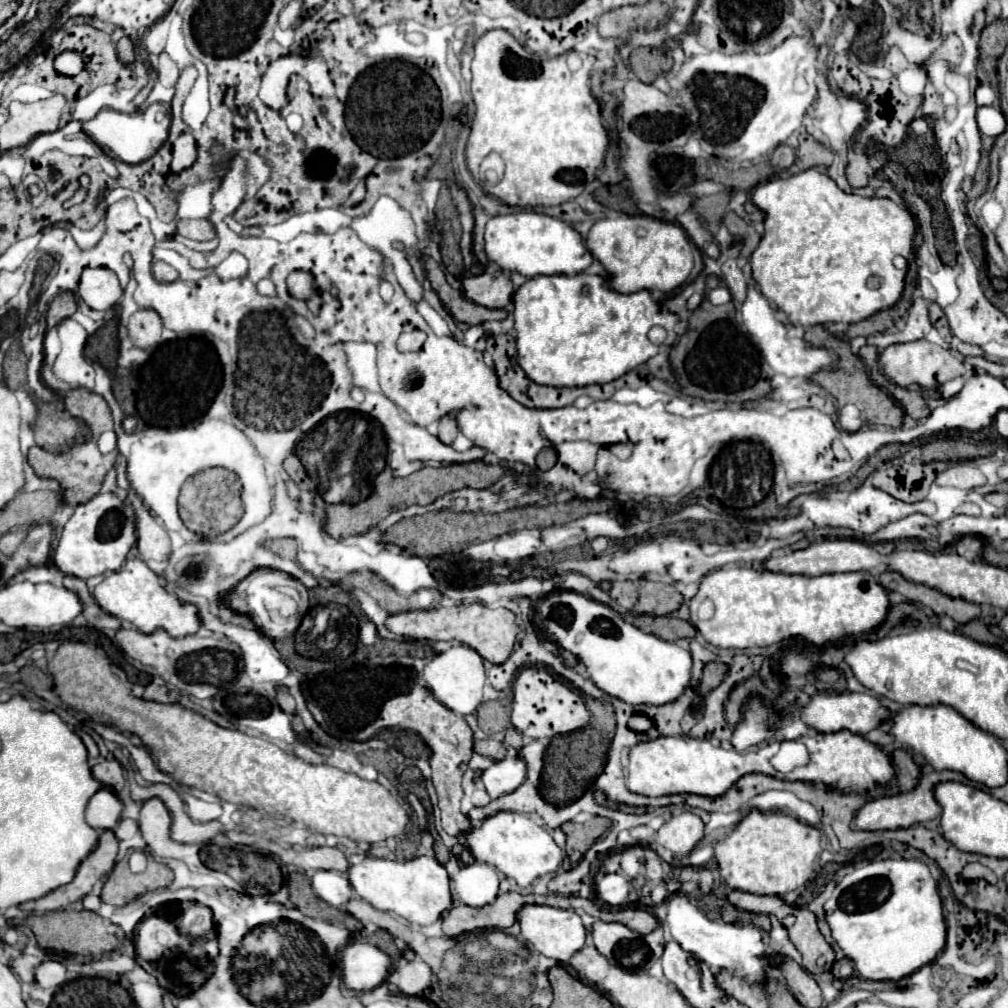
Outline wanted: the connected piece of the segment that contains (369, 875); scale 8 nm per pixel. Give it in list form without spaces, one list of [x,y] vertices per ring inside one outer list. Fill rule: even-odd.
[[[417,856],[413,860],[375,860],[365,858],[359,864],[349,866],[349,882],[371,906],[377,910],[391,910],[411,924],[429,926],[441,918],[451,906],[451,890],[447,870],[429,856]]]

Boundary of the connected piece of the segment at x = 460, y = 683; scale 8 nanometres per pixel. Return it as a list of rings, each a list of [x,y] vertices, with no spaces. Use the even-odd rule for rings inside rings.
[[[453,646],[433,658],[431,664],[423,670],[423,684],[435,694],[439,702],[451,708],[455,714],[477,714],[479,706],[483,704],[483,686],[485,686],[485,666],[483,658],[469,646]]]

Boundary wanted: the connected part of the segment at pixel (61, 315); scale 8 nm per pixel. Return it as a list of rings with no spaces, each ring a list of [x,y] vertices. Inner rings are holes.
[[[61,292],[59,296],[53,298],[53,302],[49,304],[49,312],[47,312],[47,328],[57,326],[59,322],[71,318],[77,310],[77,300],[73,292]]]

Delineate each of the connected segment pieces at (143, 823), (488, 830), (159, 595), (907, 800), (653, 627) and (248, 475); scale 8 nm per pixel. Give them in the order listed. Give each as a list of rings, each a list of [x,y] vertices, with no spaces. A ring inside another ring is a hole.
[[[151,798],[143,804],[141,816],[139,816],[139,830],[141,830],[147,846],[151,848],[151,852],[155,856],[161,856],[161,858],[181,860],[189,866],[191,872],[215,876],[215,878],[223,880],[229,888],[235,888],[235,890],[241,892],[241,886],[235,884],[227,874],[211,870],[203,864],[199,852],[205,844],[179,844],[179,842],[171,840],[171,834],[169,834],[171,832],[171,822],[173,822],[171,814],[159,798]]]
[[[499,812],[483,820],[481,826],[475,826],[465,834],[465,844],[479,862],[495,866],[499,872],[513,878],[519,886],[529,886],[533,880],[545,874],[555,874],[565,858],[563,850],[541,826],[517,812]]]
[[[127,560],[119,572],[107,574],[103,582],[97,584],[93,596],[105,612],[117,616],[119,620],[135,624],[141,632],[153,632],[157,628],[163,628],[171,636],[179,638],[195,634],[201,628],[197,606],[193,606],[191,602],[181,602],[175,594],[171,594],[161,584],[161,576],[151,570],[143,560]]]
[[[949,770],[923,774],[919,786],[917,786],[913,792],[909,792],[909,794],[899,794],[899,796],[877,798],[875,802],[865,804],[865,806],[857,812],[855,824],[857,824],[861,830],[897,830],[897,828],[909,828],[909,826],[919,824],[919,822],[935,820],[937,816],[941,816],[941,808],[929,808],[929,798],[933,798],[933,790],[935,790],[937,784],[949,782],[949,780],[953,780],[953,782],[965,782],[965,776],[959,774],[959,772],[949,772]]]
[[[635,616],[633,624],[643,632],[651,632],[669,642],[697,636],[697,628],[689,624],[689,620],[681,620],[675,616]]]
[[[205,420],[201,424],[195,424],[195,426],[183,426],[183,428],[177,428],[177,430],[171,430],[167,432],[165,436],[153,436],[153,434],[145,434],[139,442],[133,444],[131,448],[131,458],[129,458],[129,464],[127,464],[127,476],[129,476],[129,482],[131,486],[139,492],[139,496],[143,498],[143,502],[165,522],[167,528],[171,530],[177,530],[183,534],[183,538],[187,540],[197,540],[197,536],[193,532],[189,532],[183,522],[179,520],[179,514],[177,514],[177,494],[179,494],[179,488],[183,486],[185,478],[187,476],[193,476],[195,472],[199,470],[205,470],[209,466],[225,466],[233,472],[239,474],[241,482],[243,482],[243,504],[245,504],[245,514],[241,518],[241,522],[229,530],[227,534],[223,536],[217,536],[219,542],[229,542],[233,540],[235,536],[239,536],[241,532],[245,532],[247,528],[263,522],[271,512],[273,512],[273,484],[267,482],[267,476],[265,476],[265,468],[263,468],[265,460],[257,454],[255,446],[249,442],[249,438],[237,428],[233,426],[231,422],[225,422],[225,420]]]

